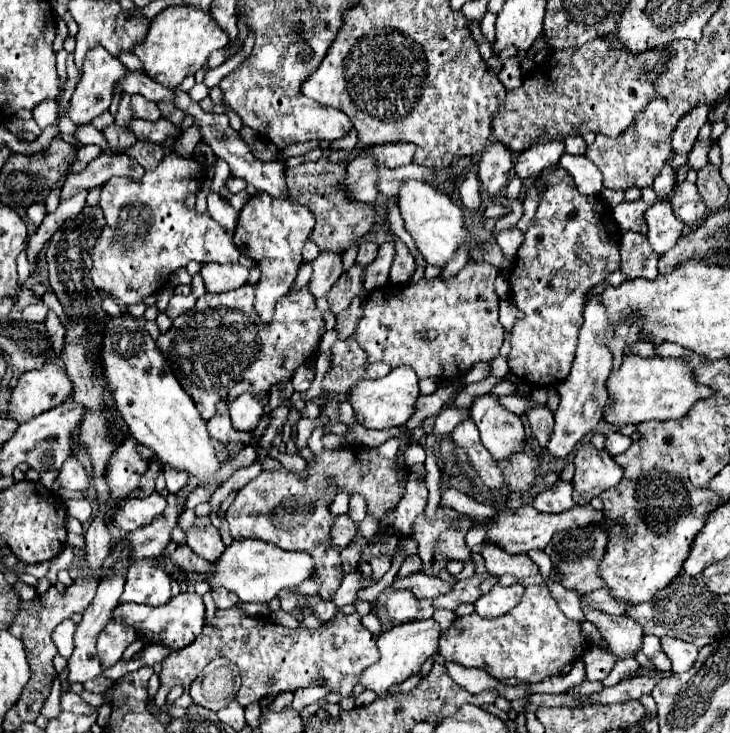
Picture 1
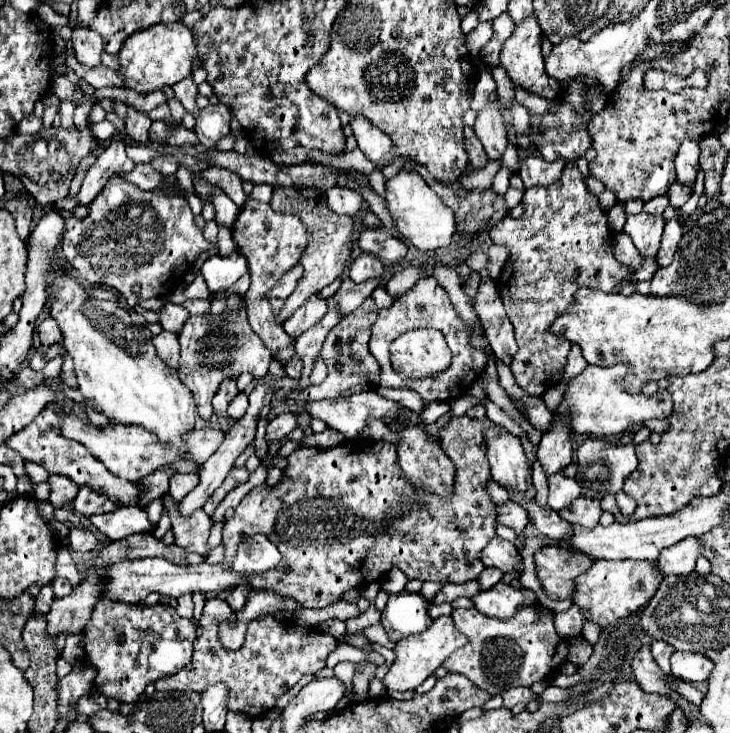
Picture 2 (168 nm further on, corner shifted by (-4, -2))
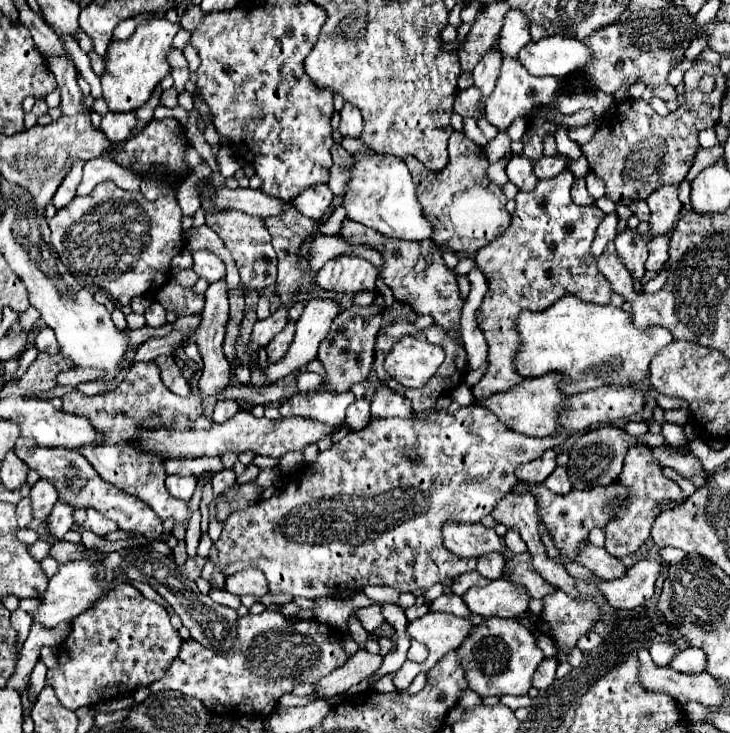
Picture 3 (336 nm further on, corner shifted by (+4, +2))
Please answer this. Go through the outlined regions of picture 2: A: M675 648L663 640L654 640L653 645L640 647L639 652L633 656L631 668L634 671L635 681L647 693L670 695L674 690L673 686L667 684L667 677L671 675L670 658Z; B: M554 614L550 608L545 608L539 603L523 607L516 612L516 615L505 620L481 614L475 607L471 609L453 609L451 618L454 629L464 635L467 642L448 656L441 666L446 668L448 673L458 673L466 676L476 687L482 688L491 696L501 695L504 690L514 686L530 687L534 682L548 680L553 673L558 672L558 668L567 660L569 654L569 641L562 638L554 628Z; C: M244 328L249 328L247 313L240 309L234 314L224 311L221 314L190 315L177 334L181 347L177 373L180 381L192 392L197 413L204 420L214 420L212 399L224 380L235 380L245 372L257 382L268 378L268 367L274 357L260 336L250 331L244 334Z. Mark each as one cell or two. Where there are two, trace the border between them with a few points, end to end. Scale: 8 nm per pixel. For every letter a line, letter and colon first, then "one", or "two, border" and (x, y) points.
A: two, border (652, 646), (653, 659), (667, 676)
B: one
C: one

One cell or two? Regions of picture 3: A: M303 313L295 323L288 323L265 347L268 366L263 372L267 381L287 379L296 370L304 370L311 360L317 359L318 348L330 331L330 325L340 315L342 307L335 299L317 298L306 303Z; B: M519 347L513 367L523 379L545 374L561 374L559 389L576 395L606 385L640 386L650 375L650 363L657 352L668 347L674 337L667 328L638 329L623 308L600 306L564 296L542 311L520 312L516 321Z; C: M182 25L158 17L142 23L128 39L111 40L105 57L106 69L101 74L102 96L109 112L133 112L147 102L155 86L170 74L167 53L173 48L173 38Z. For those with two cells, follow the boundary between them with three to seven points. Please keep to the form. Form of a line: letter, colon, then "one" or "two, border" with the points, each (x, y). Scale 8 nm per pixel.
A: two, border (295, 323), (294, 334), (286, 352), (273, 363), (268, 363)
B: one
C: one

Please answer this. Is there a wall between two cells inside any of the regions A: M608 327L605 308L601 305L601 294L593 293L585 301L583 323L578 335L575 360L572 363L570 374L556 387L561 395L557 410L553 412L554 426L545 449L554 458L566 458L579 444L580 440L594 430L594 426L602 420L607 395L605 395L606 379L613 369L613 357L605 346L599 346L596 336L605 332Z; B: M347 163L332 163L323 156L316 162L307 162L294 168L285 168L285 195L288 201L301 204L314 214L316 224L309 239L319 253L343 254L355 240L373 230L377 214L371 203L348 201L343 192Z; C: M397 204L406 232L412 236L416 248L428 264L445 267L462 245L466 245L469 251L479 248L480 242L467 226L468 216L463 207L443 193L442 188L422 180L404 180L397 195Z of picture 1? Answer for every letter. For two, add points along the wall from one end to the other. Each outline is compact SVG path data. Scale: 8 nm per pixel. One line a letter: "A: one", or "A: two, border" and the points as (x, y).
A: one
B: one
C: one

